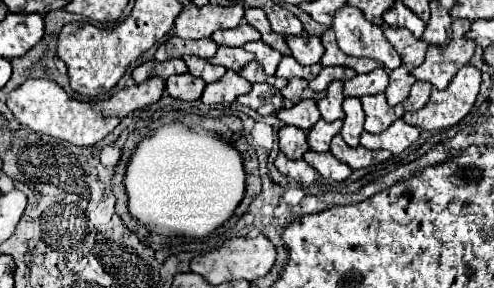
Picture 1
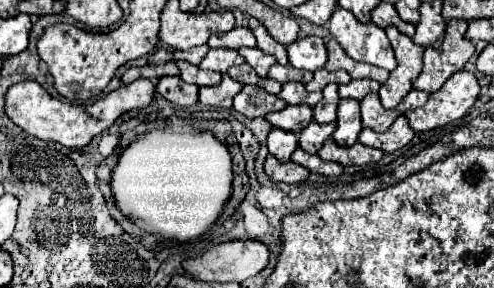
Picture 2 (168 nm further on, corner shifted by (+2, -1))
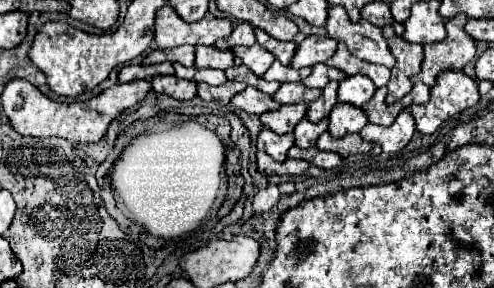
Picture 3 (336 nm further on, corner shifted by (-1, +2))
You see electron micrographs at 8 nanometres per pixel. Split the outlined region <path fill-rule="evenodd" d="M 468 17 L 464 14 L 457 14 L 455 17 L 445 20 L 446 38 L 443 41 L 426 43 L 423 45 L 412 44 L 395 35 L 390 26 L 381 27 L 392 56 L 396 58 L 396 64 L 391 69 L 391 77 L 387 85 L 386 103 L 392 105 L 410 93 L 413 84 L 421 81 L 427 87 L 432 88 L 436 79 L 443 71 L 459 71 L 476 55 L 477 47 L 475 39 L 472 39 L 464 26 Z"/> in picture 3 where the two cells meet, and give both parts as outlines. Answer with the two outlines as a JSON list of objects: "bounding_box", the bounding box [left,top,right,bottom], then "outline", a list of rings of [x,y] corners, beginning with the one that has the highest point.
[{"bounding_box":[413,14,477,88],"outline":[[[464,14],[445,20],[446,38],[424,44],[424,59],[419,73],[413,75],[414,83],[421,81],[432,88],[443,71],[459,71],[473,59],[477,47],[475,39],[464,30],[467,21]]]},{"bounding_box":[381,26,424,105],"outline":[[[390,26],[381,27],[396,64],[391,69],[391,77],[387,85],[386,103],[392,105],[410,93],[414,80],[413,75],[419,73],[424,59],[423,45],[412,44],[395,35]]]}]

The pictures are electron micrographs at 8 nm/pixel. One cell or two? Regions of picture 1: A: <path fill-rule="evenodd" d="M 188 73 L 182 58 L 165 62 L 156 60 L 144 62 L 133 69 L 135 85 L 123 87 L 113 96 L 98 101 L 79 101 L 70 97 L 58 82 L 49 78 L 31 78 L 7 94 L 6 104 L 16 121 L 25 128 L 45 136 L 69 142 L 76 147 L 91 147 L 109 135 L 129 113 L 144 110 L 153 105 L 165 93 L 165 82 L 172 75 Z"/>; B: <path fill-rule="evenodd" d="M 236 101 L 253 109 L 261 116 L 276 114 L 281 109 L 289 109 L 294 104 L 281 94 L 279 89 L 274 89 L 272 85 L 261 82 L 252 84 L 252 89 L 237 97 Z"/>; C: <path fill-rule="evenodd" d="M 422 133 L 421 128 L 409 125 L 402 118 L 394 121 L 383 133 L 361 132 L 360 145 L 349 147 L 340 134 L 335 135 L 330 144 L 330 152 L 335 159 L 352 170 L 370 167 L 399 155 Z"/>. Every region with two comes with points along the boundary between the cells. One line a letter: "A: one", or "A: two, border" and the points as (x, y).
A: two, border (165, 80), (160, 76), (151, 76), (135, 84)
B: one
C: two, border (360, 145), (362, 144), (371, 149), (384, 148), (392, 155)

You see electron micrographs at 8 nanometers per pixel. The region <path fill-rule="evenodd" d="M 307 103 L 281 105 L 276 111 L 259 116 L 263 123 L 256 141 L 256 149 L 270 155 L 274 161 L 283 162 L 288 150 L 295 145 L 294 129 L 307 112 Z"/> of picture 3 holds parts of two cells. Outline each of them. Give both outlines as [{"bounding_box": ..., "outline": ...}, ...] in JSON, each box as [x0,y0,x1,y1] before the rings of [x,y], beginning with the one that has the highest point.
[{"bounding_box":[259,103,307,134],"outline":[[[294,103],[281,105],[276,111],[268,111],[259,116],[263,126],[275,133],[284,134],[294,131],[307,112],[307,103]]]},{"bounding_box":[256,126,295,162],"outline":[[[263,126],[256,141],[256,149],[270,155],[274,161],[283,162],[288,158],[288,150],[295,145],[294,133],[279,134]]]}]

